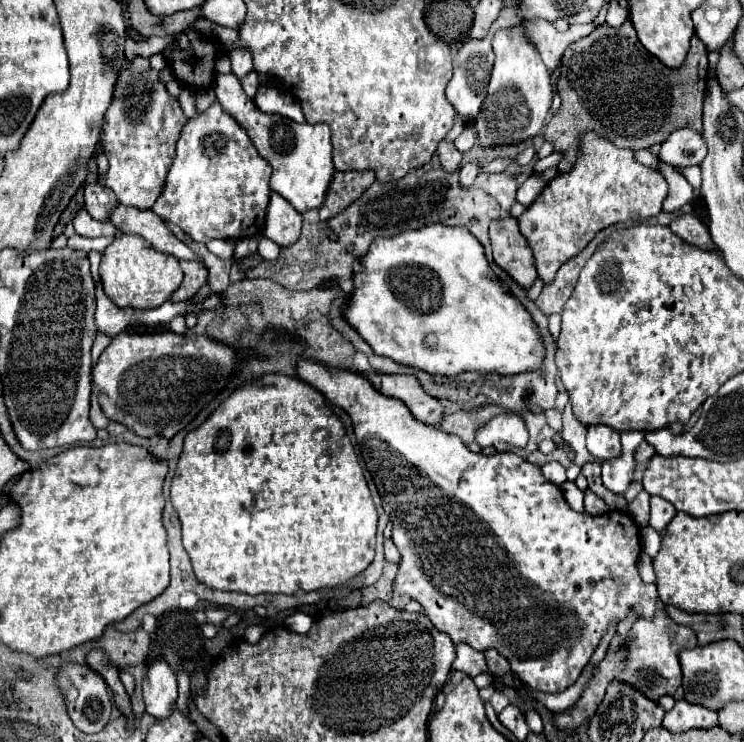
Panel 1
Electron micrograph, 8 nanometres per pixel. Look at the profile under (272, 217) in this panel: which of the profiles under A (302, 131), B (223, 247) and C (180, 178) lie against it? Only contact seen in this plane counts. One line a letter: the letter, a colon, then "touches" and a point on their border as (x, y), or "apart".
A: touches (288, 201)
B: apart
C: touches (265, 213)

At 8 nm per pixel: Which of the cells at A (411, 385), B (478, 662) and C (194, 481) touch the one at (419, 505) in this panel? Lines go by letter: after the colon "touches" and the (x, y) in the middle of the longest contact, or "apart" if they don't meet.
A: touches (397, 399)
B: touches (470, 646)
C: touches (314, 388)

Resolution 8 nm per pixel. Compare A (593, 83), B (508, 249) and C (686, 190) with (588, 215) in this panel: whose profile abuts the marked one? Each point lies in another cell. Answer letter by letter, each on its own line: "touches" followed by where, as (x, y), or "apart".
A: touches (602, 138)
B: touches (528, 246)
C: touches (666, 184)

